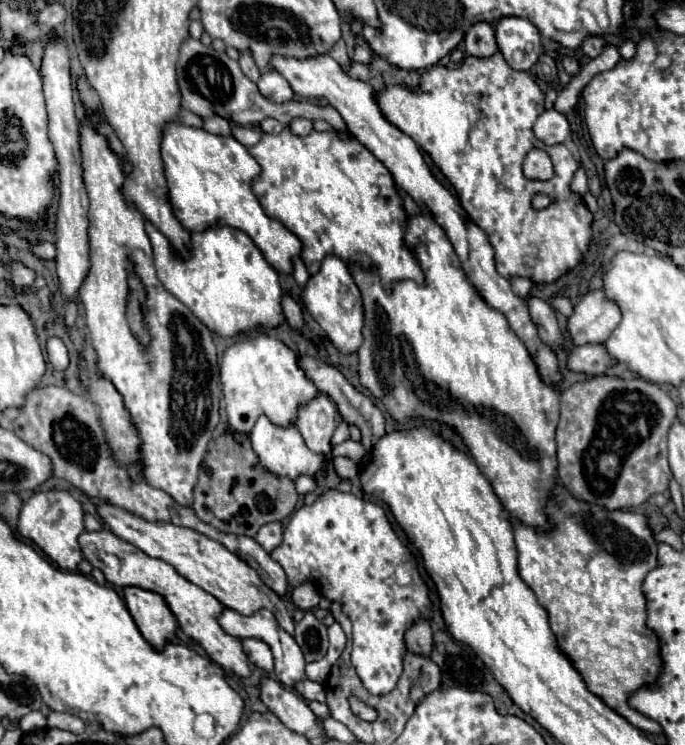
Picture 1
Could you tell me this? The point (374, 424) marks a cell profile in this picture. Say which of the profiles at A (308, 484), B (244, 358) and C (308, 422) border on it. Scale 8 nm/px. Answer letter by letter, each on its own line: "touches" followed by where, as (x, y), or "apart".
A: apart
B: touches (308, 376)
C: touches (330, 398)

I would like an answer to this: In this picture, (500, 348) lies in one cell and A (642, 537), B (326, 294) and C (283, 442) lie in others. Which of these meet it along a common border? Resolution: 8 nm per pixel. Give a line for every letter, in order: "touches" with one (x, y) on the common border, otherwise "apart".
A: touches (545, 513)
B: touches (364, 321)
C: apart

